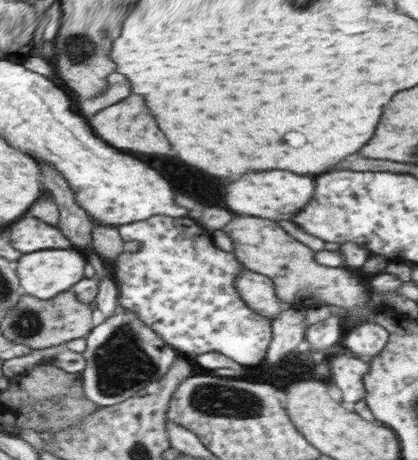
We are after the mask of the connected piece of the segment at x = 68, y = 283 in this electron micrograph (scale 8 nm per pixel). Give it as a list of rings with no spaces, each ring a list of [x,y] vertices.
[[[78,248],[39,250],[20,260],[20,278],[31,295],[50,300],[72,290],[86,278],[87,255]]]

